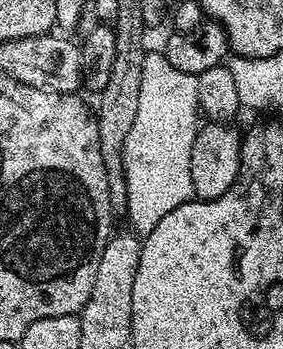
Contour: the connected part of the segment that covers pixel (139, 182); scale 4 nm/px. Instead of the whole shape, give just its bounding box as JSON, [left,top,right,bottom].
[123,54,198,236]

